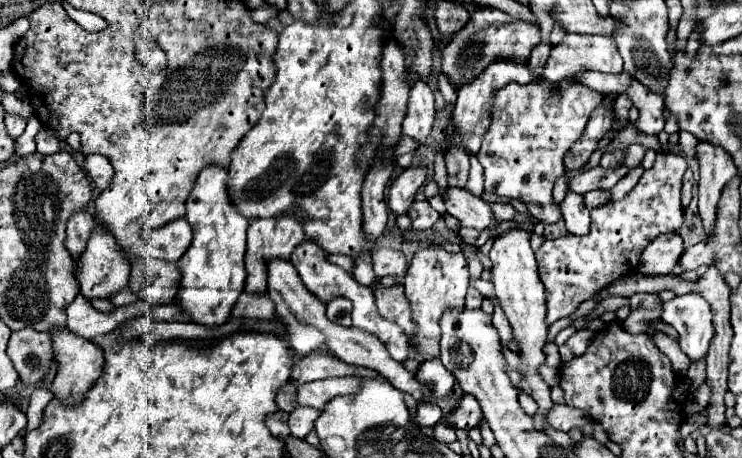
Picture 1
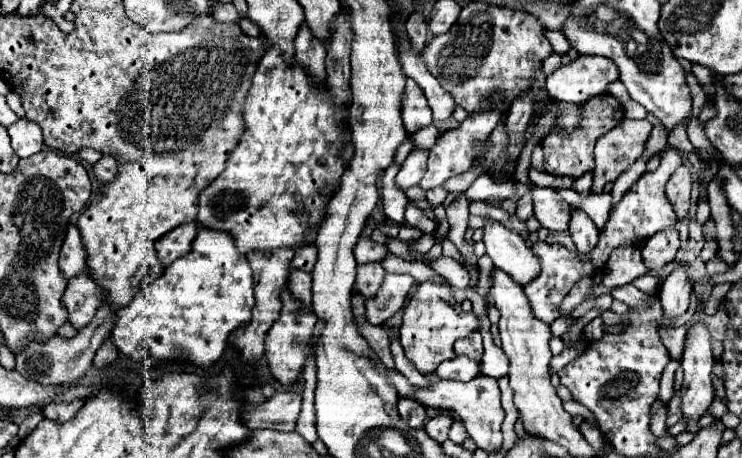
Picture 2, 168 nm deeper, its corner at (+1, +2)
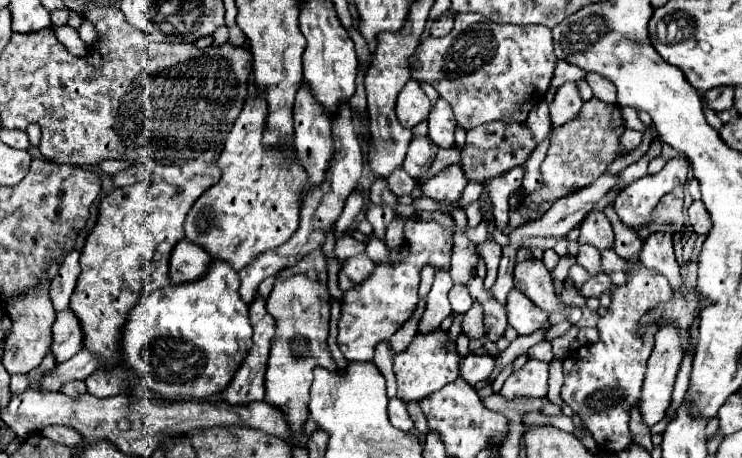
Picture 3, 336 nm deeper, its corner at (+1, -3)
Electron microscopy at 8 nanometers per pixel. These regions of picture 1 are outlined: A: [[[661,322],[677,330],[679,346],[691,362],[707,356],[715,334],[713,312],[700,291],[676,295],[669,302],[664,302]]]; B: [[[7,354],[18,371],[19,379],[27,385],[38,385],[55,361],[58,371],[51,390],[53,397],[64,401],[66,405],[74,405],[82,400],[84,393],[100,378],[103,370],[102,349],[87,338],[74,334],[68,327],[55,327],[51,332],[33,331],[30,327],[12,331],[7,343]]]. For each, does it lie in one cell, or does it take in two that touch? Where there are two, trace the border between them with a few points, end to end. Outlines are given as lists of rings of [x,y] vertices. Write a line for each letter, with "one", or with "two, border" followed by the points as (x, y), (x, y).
A: one
B: two, border (49, 332), (51, 346), (55, 360)

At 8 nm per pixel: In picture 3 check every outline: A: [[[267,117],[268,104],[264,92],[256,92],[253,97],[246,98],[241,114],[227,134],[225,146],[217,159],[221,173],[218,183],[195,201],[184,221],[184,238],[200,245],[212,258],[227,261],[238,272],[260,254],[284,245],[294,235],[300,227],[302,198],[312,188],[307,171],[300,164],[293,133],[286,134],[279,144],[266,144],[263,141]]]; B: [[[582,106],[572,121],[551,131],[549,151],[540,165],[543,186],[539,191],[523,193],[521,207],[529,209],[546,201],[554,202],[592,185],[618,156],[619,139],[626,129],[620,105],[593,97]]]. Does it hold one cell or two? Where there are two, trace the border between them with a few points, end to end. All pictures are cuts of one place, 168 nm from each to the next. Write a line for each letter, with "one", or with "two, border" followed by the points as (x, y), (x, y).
A: one
B: one

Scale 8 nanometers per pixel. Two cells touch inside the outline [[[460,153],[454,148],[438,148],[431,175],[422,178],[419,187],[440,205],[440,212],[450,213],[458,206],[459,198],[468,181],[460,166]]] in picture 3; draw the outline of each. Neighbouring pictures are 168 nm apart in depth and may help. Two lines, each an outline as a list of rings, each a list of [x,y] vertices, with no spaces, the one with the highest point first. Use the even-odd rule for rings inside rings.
[[[438,148],[435,161],[433,161],[431,174],[437,174],[440,169],[450,164],[460,164],[460,153],[454,148]]]
[[[450,164],[440,169],[437,174],[428,175],[419,182],[424,196],[440,205],[440,212],[450,213],[458,206],[459,198],[468,181],[460,164]]]

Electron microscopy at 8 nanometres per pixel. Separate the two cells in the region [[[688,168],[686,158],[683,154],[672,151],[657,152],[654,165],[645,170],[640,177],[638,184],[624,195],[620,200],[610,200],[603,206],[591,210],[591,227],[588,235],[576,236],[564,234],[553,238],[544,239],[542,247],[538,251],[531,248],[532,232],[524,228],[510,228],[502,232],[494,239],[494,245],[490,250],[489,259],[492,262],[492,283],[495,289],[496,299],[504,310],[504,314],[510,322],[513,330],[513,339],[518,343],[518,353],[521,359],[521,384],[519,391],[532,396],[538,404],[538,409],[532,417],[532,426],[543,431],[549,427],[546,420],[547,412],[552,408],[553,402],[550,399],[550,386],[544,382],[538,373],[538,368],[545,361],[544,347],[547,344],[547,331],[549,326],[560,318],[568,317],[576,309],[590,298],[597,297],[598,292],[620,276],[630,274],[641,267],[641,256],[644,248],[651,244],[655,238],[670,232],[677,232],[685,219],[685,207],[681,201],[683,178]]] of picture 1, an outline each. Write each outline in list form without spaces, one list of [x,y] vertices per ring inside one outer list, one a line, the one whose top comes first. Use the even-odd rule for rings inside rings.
[[[667,150],[657,152],[652,168],[644,171],[638,184],[625,194],[624,198],[611,199],[607,204],[591,210],[591,227],[588,235],[576,236],[568,233],[552,240],[544,239],[542,247],[535,251],[535,257],[540,280],[545,286],[545,321],[548,327],[560,318],[571,315],[582,302],[597,297],[600,290],[618,280],[620,276],[639,269],[643,250],[648,244],[651,244],[658,236],[677,232],[682,227],[685,207],[681,201],[681,191],[686,169],[689,168],[683,154]]]
[[[510,228],[494,239],[489,259],[492,262],[492,283],[496,299],[504,310],[513,330],[513,339],[518,343],[518,353],[521,359],[521,384],[519,391],[532,396],[538,404],[538,409],[532,417],[532,426],[543,431],[549,427],[546,420],[547,412],[552,408],[550,386],[544,382],[538,373],[538,368],[545,361],[544,347],[547,344],[548,325],[545,321],[545,286],[540,280],[535,251],[531,248],[531,237],[534,234],[524,228]]]

